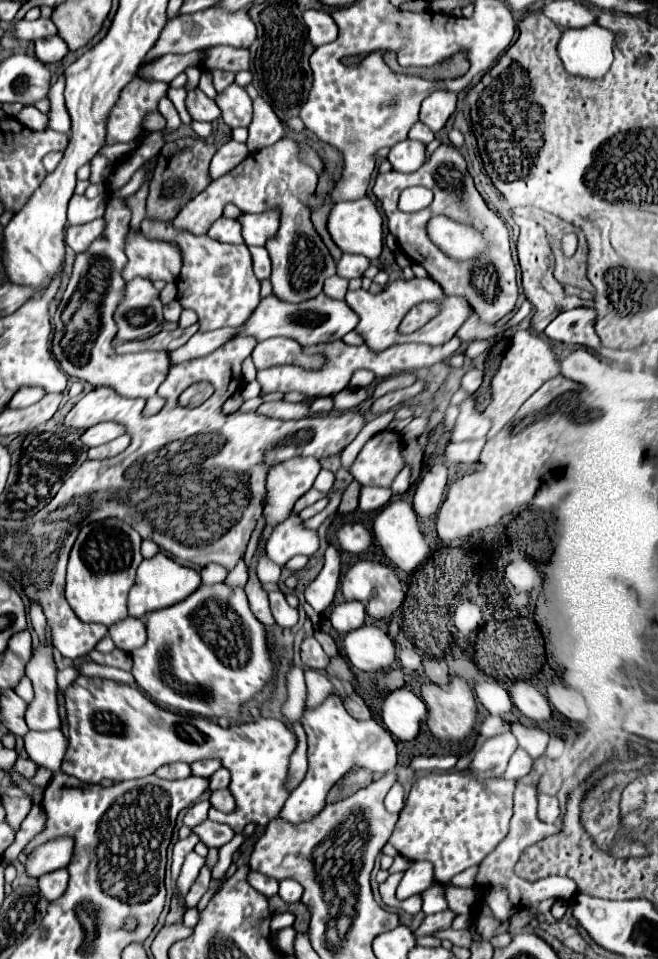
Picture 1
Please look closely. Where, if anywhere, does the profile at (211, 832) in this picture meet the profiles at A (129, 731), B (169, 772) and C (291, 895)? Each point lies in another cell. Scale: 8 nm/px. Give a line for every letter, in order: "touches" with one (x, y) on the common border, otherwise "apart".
A: touches (222, 823)
B: apart
C: apart

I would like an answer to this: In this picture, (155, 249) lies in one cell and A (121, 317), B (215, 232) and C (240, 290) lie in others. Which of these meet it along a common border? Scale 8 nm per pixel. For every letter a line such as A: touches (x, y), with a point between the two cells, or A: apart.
A: touches (142, 278)
B: apart
C: touches (171, 243)

